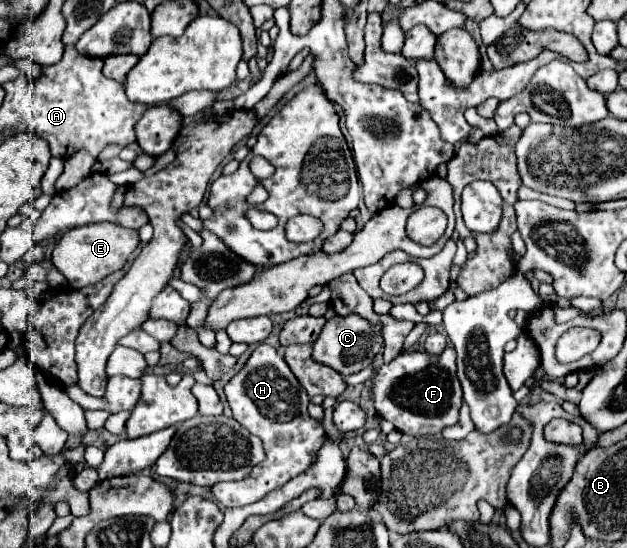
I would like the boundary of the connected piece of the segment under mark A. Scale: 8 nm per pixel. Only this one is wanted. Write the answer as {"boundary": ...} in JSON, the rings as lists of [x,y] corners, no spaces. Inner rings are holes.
{"boundary":[[[66,45],[62,61],[44,67],[44,77],[34,85],[30,127],[48,141],[54,157],[70,157],[80,149],[98,157],[108,143],[126,147],[136,141],[134,123],[142,117],[146,105],[128,101],[124,85],[104,77],[102,65],[100,59],[80,55],[74,45]]]}

